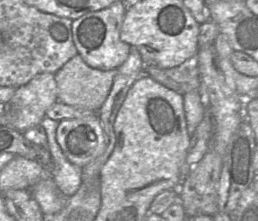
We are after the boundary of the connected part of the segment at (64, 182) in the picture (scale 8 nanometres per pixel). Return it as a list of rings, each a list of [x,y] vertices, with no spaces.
[[[45,117],[40,125],[46,132],[47,149],[52,157],[52,163],[48,169],[59,190],[68,198],[77,192],[82,183],[82,169],[69,162],[62,153],[56,140],[58,122]]]

